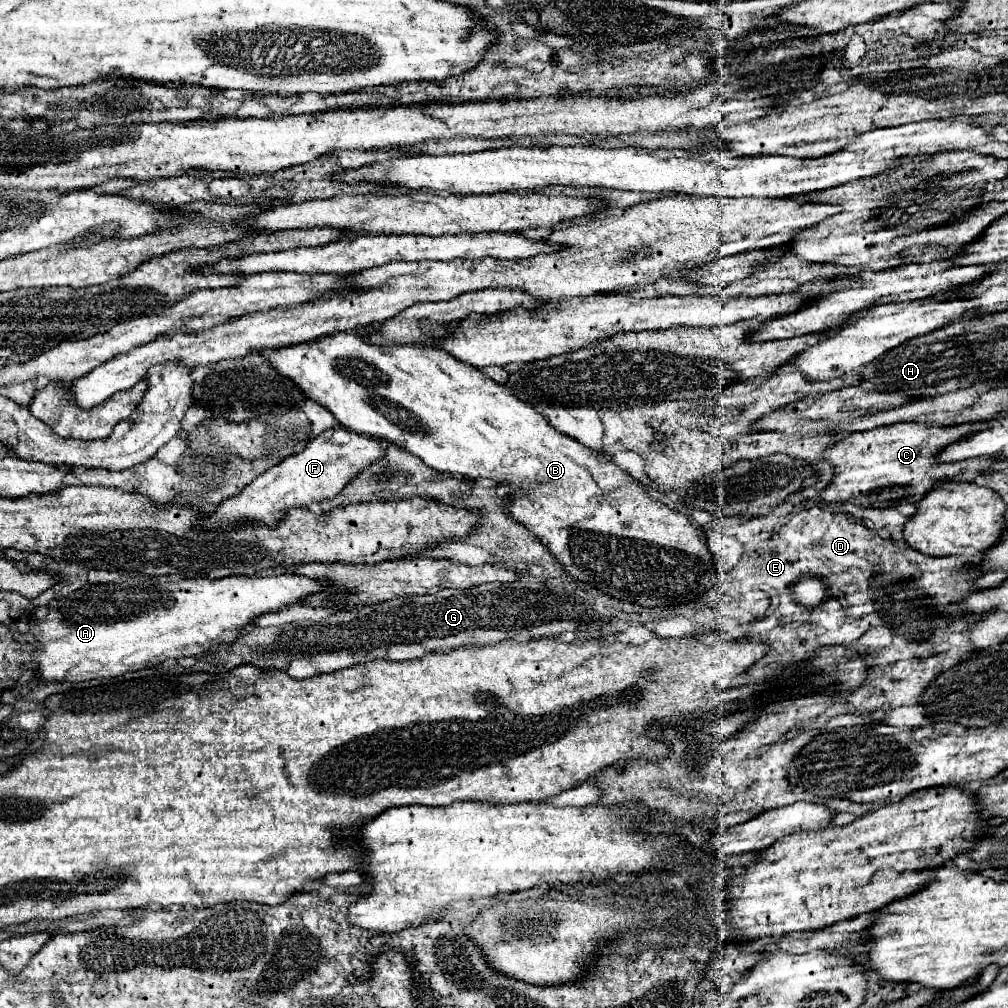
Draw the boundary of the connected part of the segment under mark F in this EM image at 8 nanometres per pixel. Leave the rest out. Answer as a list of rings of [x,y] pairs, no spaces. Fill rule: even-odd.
[[[336,425],[318,437],[312,437],[308,445],[272,469],[264,471],[250,483],[240,495],[226,499],[208,519],[204,519],[206,529],[234,529],[242,527],[242,521],[264,521],[270,527],[276,525],[278,519],[284,517],[286,509],[292,507],[308,507],[310,503],[336,497],[364,467],[382,459],[386,447],[382,439],[360,435],[348,431],[342,425]]]

